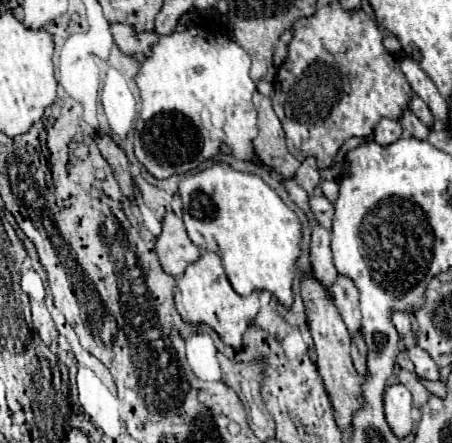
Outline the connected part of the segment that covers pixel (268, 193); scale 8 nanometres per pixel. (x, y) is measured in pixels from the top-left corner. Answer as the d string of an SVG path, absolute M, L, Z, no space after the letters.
M216 164L212 168L206 168L202 172L196 172L192 176L186 176L182 182L180 182L180 198L184 202L184 226L186 226L186 232L190 236L190 240L200 248L200 250L206 250L206 252L214 252L220 256L224 256L224 270L226 270L226 276L232 284L232 288L240 294L240 296L250 296L254 290L266 290L270 292L282 306L290 308L292 302L294 302L294 278L296 278L296 262L300 258L300 244L302 244L302 234L304 234L304 228L296 216L296 212L292 212L284 202L282 198L256 174L244 174L244 172L236 172L232 170L230 166L224 166L224 164Z

